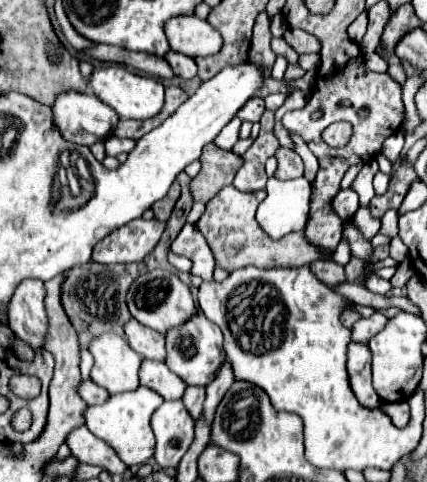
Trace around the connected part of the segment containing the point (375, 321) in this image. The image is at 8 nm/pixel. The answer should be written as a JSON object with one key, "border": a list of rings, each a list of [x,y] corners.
{"border":[[[379,311],[373,313],[369,319],[359,319],[355,325],[353,325],[353,333],[351,333],[351,339],[357,341],[357,343],[367,343],[373,335],[377,335],[387,323],[387,317],[383,317]]]}

